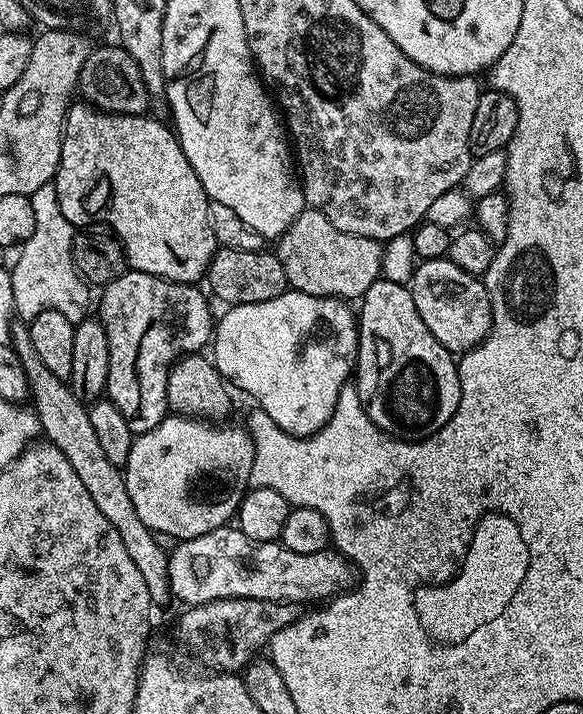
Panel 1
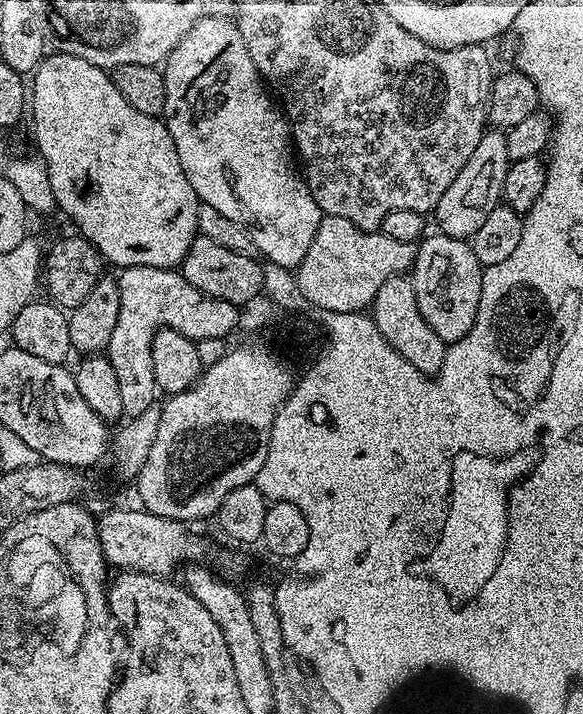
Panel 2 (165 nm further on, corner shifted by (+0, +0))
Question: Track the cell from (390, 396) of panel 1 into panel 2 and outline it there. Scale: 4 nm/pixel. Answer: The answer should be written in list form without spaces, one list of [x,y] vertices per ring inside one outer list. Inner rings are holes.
[[[407,275],[390,278],[380,287],[376,297],[372,299],[370,315],[382,338],[386,338],[386,342],[390,342],[390,346],[398,350],[402,358],[410,361],[425,376],[433,377],[439,372],[446,345],[438,338],[438,334],[434,334],[434,330],[430,330],[426,318],[422,318],[418,310],[418,298],[414,298],[414,286]]]

